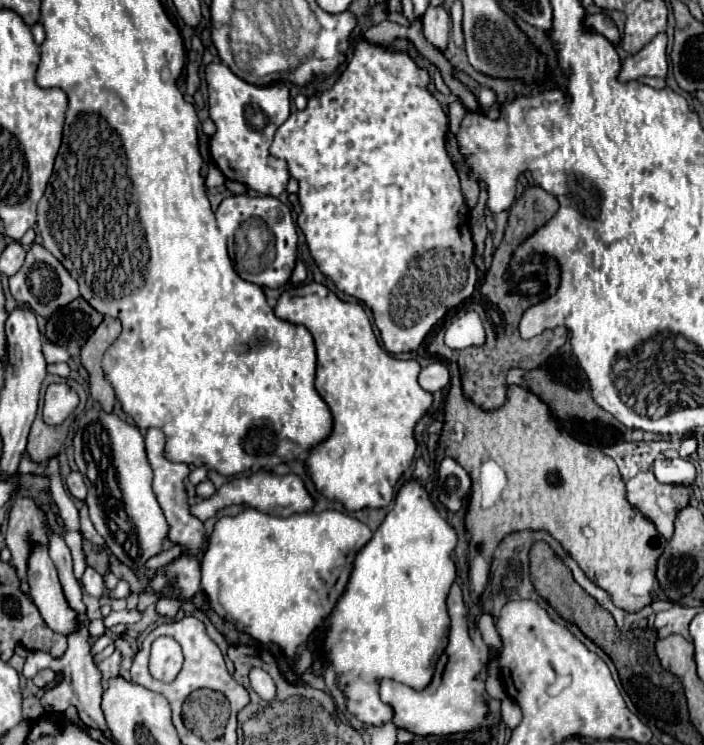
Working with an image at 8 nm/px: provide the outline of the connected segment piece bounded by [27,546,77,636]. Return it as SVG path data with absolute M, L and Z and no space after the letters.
M35 546L35 550L31 550L31 558L27 558L27 584L31 600L47 626L65 636L75 632L75 612L67 606L47 546Z

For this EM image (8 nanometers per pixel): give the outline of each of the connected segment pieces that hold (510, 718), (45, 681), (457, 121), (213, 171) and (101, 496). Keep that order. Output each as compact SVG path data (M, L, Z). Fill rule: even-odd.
M503 698L501 700L501 718L507 728L515 728L521 722L521 708L511 698Z
M41 670L41 672L35 676L35 686L45 688L45 686L51 686L55 680L57 680L57 674L55 674L53 670Z
M453 102L453 104L449 104L447 114L449 114L449 126L451 126L451 132L457 136L457 134L459 134L459 128L461 128L461 120L463 120L463 116L467 114L467 110L465 110L459 102Z
M215 164L209 167L208 175L205 179L205 185L208 189L215 188L225 184L226 178L221 174Z
M99 404L85 412L75 432L75 464L85 478L87 506L97 532L121 564L129 566L139 580L147 580L147 560L163 550L169 524L151 490L153 470L147 458L145 438L137 426L129 426Z

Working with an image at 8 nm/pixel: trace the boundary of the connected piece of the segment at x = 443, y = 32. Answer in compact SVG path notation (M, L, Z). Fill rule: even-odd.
M429 6L427 12L423 14L421 18L423 22L423 34L425 38L437 46L439 50L443 50L447 46L447 40L449 40L449 14L443 6Z

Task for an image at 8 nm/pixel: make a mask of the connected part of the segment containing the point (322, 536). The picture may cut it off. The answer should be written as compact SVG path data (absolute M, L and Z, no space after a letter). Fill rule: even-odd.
M245 508L237 516L223 516L215 522L201 562L201 586L207 592L213 610L221 618L227 618L237 626L237 630L251 634L263 644L277 644L289 660L295 660L297 646L303 644L307 634L323 624L333 612L339 596L343 594L339 590L351 572L353 558L371 540L371 536L373 532L363 522L339 510L277 518L255 508Z

